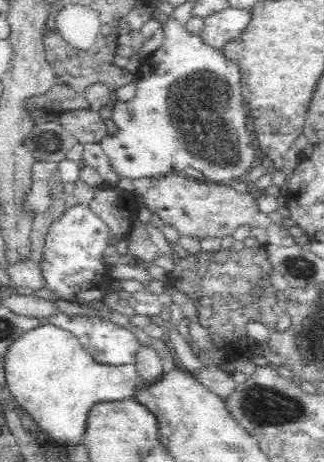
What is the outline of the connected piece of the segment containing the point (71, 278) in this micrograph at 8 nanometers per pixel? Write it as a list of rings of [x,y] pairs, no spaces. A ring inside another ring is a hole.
[[[77,203],[67,208],[45,235],[43,259],[38,266],[43,279],[47,281],[47,288],[57,298],[83,306],[99,300],[110,300],[113,296],[107,282],[109,267],[103,260],[103,253],[111,238],[105,223],[89,210],[89,206]]]

